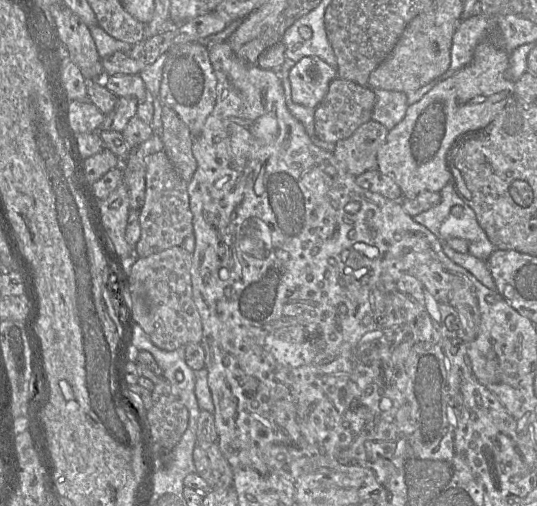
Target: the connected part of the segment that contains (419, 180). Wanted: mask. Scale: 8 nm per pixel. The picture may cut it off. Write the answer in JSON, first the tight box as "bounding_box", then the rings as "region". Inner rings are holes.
{"bounding_box":[377,39,515,199],"region":[[[483,39],[475,47],[471,62],[429,90],[419,101],[408,106],[403,119],[388,131],[377,153],[377,169],[393,179],[402,191],[402,198],[412,199],[424,191],[440,192],[451,182],[448,155],[465,133],[488,126],[513,100],[515,82],[506,78],[510,54]]]}

